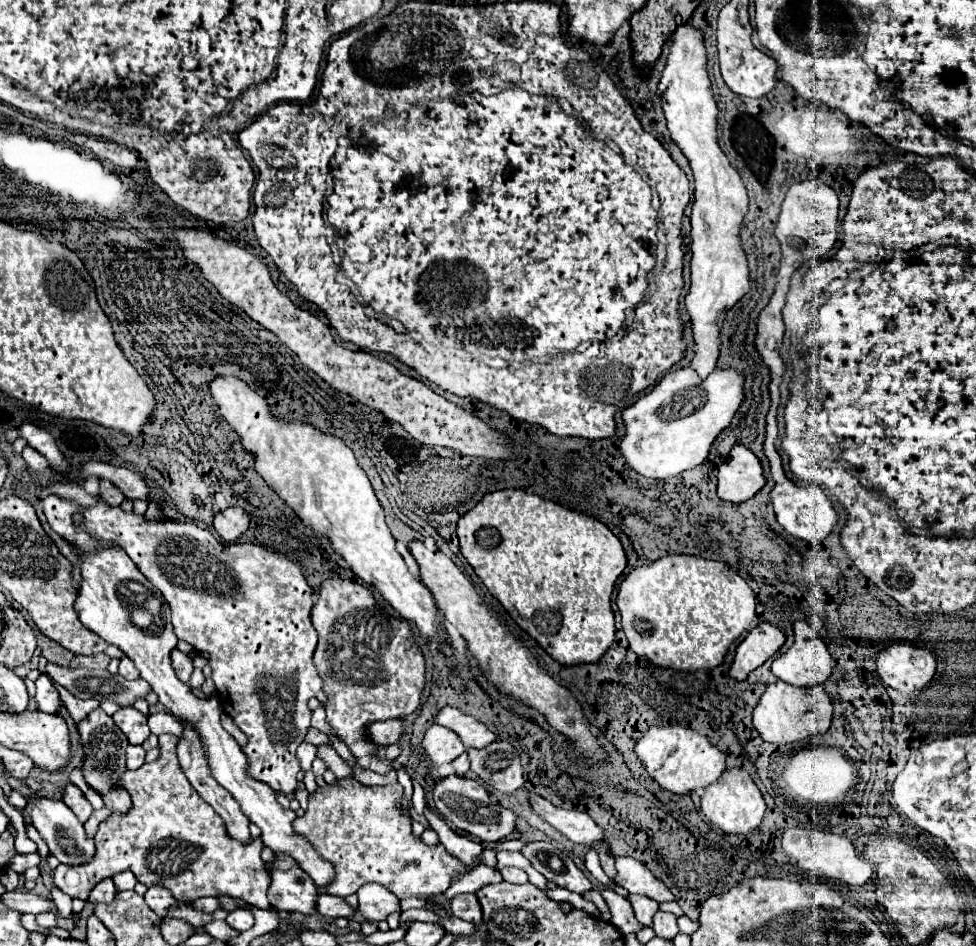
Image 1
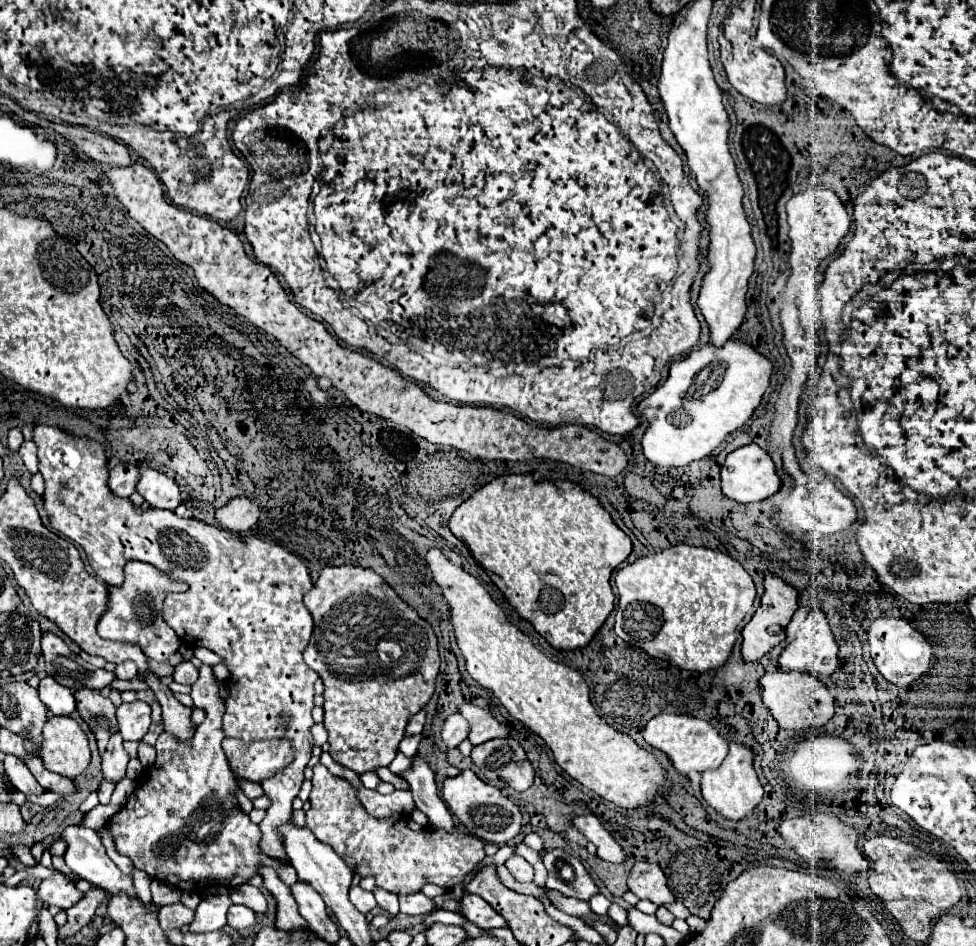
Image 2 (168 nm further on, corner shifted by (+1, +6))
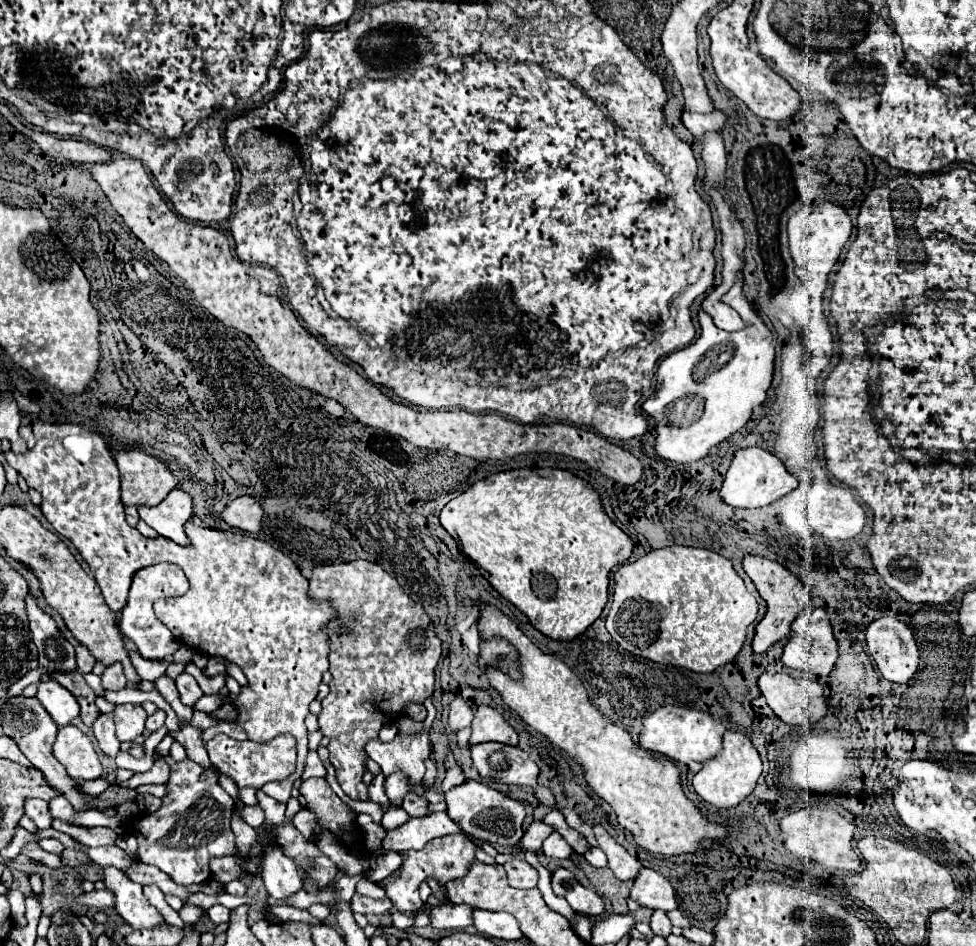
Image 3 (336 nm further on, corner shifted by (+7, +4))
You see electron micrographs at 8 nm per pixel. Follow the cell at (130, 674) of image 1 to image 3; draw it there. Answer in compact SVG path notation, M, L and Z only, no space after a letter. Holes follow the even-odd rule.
M112 664L106 668L106 672L102 674L102 686L106 690L122 690L126 688L126 678L122 672L122 664Z

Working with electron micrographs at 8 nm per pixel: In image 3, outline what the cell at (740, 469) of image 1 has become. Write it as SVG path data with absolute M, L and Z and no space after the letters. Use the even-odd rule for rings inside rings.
M742 448L734 454L734 460L726 472L726 478L720 488L720 498L736 508L760 508L782 498L796 486L798 478L794 478L774 454L762 448Z

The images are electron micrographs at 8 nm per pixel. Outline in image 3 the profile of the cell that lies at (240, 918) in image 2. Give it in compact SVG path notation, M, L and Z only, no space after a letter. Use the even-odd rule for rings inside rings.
M214 904L210 910L208 910L208 914L210 914L210 920L218 926L218 924L226 924L226 922L230 922L230 910L226 908L226 906L220 906L220 904Z

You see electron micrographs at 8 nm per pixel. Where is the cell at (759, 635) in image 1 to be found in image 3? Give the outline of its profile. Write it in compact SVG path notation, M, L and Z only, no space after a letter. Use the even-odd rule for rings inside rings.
M746 556L744 558L744 572L750 576L750 580L756 584L758 594L764 598L766 602L766 614L764 618L756 624L756 634L752 640L752 652L754 654L762 654L766 652L774 642L786 638L790 634L790 622L796 618L796 614L808 604L808 590L804 588L804 584L792 574L788 572L782 564L766 560L766 558L758 558L758 556Z

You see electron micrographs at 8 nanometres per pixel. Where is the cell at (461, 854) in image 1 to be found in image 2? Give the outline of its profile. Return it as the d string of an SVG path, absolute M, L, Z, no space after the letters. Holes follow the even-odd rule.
M416 754L412 758L410 770L402 772L400 778L404 778L412 786L416 808L422 810L430 818L430 824L434 828L442 828L442 830L454 828L452 814L446 808L444 800L440 798L440 792L438 792L436 780L434 780L434 770L420 754Z

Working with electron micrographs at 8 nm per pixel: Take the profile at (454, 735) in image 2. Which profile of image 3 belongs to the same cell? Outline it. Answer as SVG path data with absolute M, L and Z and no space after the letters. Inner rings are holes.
M454 698L452 704L450 704L450 714L448 714L448 726L450 726L450 730L458 732L462 728L468 728L472 718L474 718L472 708L462 698Z

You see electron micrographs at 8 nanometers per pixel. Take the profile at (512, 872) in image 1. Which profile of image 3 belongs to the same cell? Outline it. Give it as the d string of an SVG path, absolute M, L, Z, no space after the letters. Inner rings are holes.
M510 860L504 864L504 870L512 888L536 888L538 872L526 860Z

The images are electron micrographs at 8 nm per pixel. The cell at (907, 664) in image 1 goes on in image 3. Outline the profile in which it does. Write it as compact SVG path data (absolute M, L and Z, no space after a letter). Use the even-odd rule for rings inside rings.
M888 616L870 622L866 626L866 644L868 644L868 654L872 656L880 674L886 680L902 684L902 682L908 682L914 676L914 672L918 670L918 664L920 664L918 644L914 640L912 630L904 622L900 622L896 618L888 618Z

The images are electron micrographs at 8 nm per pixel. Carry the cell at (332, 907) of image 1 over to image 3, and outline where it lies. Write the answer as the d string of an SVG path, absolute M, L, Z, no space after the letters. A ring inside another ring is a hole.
M354 894L352 900L350 900L350 904L360 914L386 914L392 908L390 898L374 900L374 898L368 898L368 896L362 896L362 894Z

